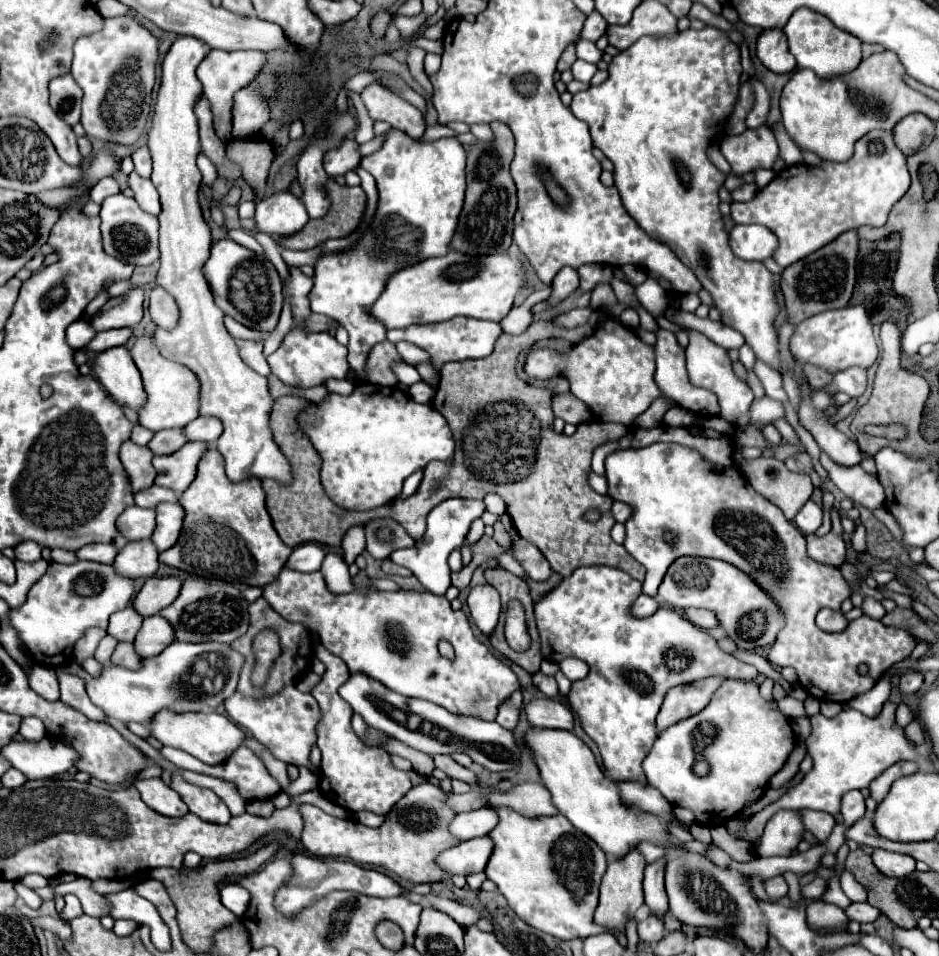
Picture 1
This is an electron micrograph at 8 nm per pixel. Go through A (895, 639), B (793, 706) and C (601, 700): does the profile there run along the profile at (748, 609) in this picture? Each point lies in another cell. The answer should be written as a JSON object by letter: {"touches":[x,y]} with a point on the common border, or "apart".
{"A":{"touches":[740,570]},"B":"apart","C":{"touches":[673,607]}}

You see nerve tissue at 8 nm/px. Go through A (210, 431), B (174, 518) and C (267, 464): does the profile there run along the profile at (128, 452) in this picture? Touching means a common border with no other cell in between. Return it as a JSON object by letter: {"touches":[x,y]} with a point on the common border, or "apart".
{"A":"apart","B":"apart","C":"apart"}

